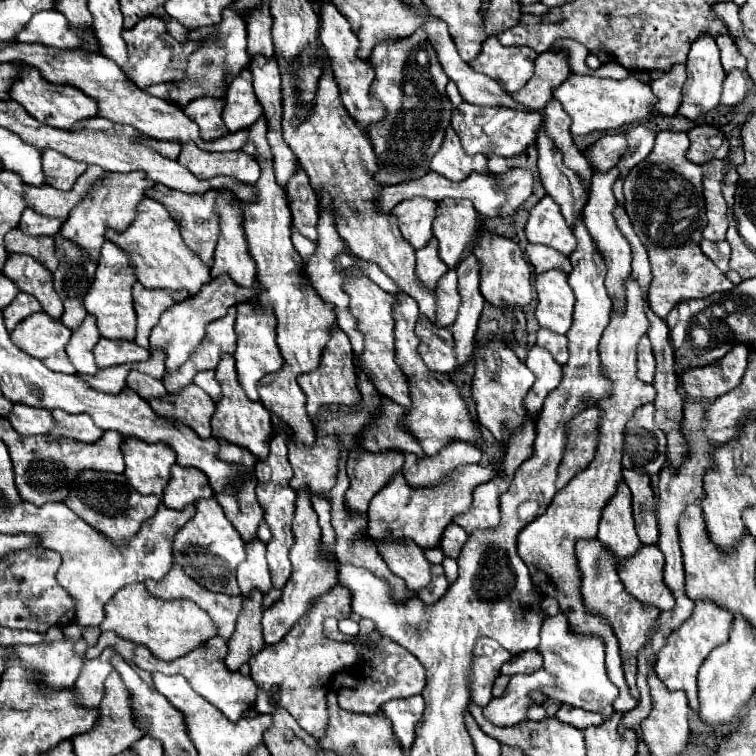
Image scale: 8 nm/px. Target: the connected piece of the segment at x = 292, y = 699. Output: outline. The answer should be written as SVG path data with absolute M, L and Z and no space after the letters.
M336 584L326 594L318 596L314 600L314 606L308 610L308 614L298 620L290 634L278 642L278 646L264 646L262 652L258 652L250 660L252 678L258 686L258 698L256 698L256 710L262 714L270 714L276 708L288 710L294 720L316 740L320 740L328 726L328 710L326 710L326 692L330 686L330 680L336 672L352 666L358 660L358 652L350 644L334 642L324 636L322 622L327 616L334 616L337 620L348 618L352 612L350 606L350 590L346 586Z

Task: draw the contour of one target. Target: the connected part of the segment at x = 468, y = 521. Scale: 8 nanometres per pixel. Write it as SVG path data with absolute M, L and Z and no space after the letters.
M502 476L492 478L486 484L476 486L472 494L472 506L466 514L460 514L454 518L456 524L460 524L468 534L472 534L478 528L494 528L500 522L500 508L498 508L498 496L508 490L508 482Z

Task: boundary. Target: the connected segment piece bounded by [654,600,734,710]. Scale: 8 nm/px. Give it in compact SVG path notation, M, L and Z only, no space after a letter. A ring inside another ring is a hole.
M704 600L696 602L692 616L668 636L666 646L658 654L658 660L654 666L658 678L668 686L668 690L684 690L688 696L688 704L694 710L698 710L698 682L696 682L698 668L716 646L728 640L732 620L734 620L734 614L730 614L730 610L722 610L720 606L714 606L714 602L704 602Z

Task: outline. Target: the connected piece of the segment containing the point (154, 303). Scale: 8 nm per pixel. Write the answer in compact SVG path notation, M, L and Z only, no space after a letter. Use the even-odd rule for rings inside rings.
M140 282L134 284L134 310L138 314L138 326L136 326L136 338L134 342L146 350L150 350L150 330L158 324L160 314L172 306L174 302L180 302L188 298L188 290L150 290L144 288Z

